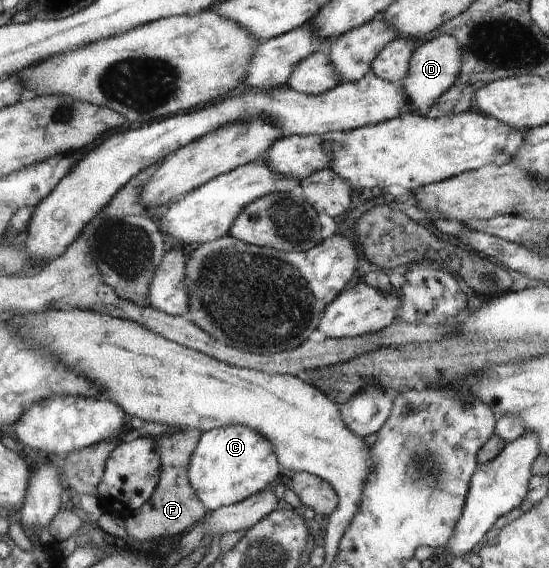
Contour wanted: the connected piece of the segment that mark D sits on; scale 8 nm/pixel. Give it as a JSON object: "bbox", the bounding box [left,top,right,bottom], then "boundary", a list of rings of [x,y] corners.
{"bbox":[400,35,461,113],"boundary":[[[439,35],[431,40],[421,40],[411,55],[408,75],[400,82],[410,109],[418,113],[419,110],[429,108],[444,91],[448,91],[454,85],[461,70],[461,57],[459,41],[453,35]]]}

